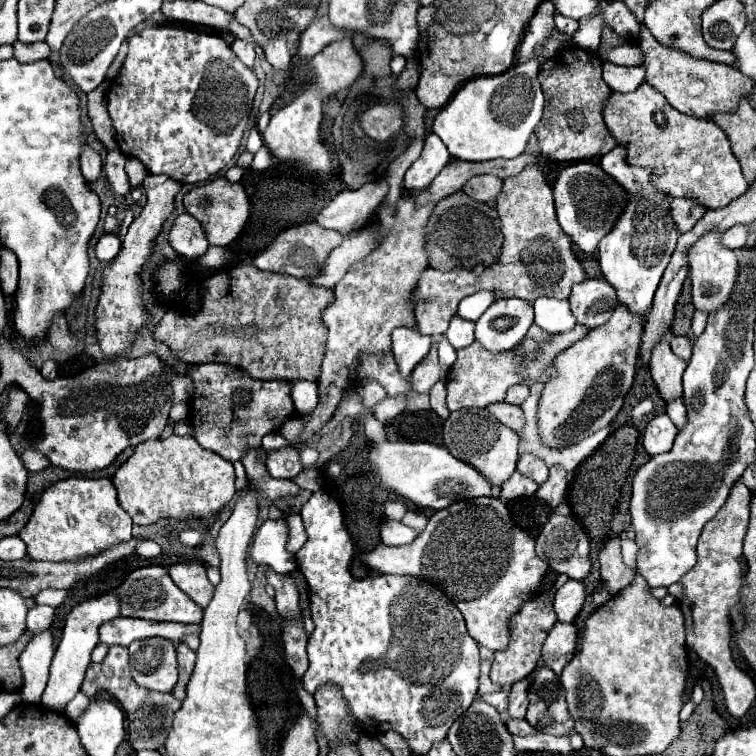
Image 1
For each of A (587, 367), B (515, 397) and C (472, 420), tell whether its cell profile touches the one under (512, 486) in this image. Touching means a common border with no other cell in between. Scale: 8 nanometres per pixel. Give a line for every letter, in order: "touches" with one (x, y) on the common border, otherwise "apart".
A: apart
B: apart
C: touches (507, 479)

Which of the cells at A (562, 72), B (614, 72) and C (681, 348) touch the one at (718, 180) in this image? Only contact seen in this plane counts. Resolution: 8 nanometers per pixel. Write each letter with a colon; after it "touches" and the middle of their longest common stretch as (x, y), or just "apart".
A: touches (605, 123)
B: touches (628, 92)
C: apart

